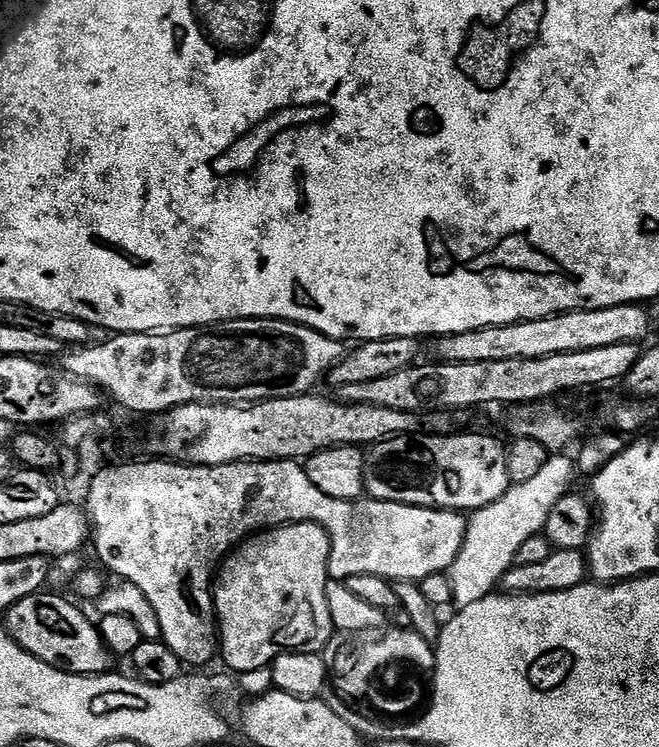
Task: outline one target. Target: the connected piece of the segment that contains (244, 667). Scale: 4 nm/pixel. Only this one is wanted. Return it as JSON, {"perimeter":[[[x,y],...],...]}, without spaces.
{"perimeter":[[[281,524],[279,528],[270,528],[267,532],[257,532],[247,540],[236,545],[219,565],[214,577],[214,603],[216,606],[216,622],[218,625],[218,652],[224,656],[224,664],[236,672],[256,672],[259,668],[267,669],[273,660],[286,655],[288,652],[323,653],[332,641],[334,635],[334,620],[327,606],[327,596],[330,593],[330,577],[328,563],[330,562],[330,538],[326,530],[317,524]]]}

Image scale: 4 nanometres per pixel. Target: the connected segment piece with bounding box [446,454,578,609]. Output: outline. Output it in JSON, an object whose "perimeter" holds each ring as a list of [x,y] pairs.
{"perimeter":[[[568,454],[549,455],[546,466],[542,466],[537,476],[527,482],[513,484],[506,490],[506,494],[502,494],[502,498],[498,498],[498,502],[477,508],[468,516],[462,550],[458,550],[458,558],[454,558],[446,573],[457,609],[474,606],[474,602],[482,602],[482,598],[497,591],[504,575],[516,564],[518,549],[528,539],[543,533],[546,518],[550,518],[550,510],[558,506],[558,498],[569,495],[571,488],[568,487],[575,476],[578,476],[578,468],[573,457],[571,460]]]}

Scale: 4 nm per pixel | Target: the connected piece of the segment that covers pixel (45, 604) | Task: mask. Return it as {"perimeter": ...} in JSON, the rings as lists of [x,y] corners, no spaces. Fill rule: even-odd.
{"perimeter":[[[41,590],[35,592],[30,598],[22,598],[12,609],[3,613],[3,627],[11,640],[18,642],[18,646],[22,650],[26,650],[34,658],[38,658],[42,662],[46,662],[50,666],[60,669],[61,672],[72,672],[76,676],[103,676],[109,671],[108,668],[114,663],[114,657],[108,651],[104,640],[100,636],[100,629],[91,620],[80,607],[71,599],[63,600],[60,596],[55,596],[49,590]]]}

